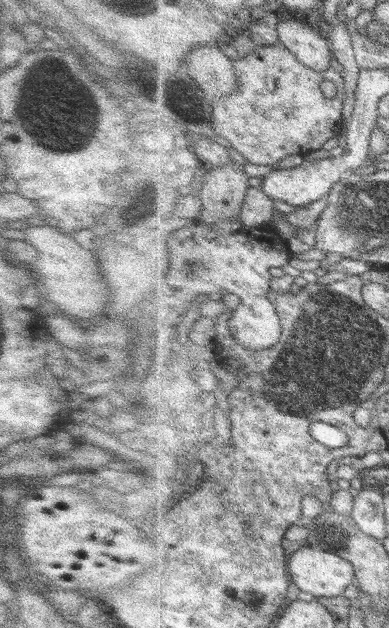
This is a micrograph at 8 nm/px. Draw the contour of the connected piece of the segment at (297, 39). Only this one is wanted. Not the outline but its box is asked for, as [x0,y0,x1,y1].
[278,17,334,71]

